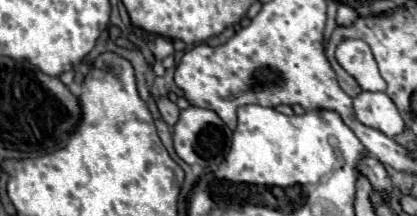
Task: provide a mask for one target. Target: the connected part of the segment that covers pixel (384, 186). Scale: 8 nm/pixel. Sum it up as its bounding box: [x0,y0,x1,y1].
[360,155,392,195]

